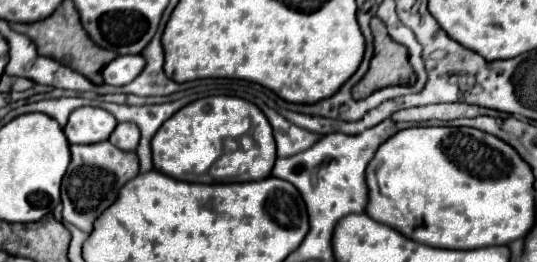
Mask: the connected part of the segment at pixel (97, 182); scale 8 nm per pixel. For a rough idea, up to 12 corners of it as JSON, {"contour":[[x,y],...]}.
{"contour":[[108,140],[70,146],[62,216],[86,234],[138,174]]}

